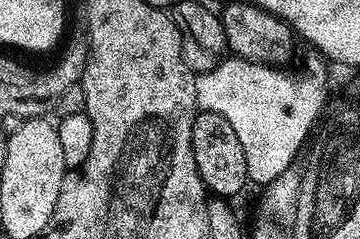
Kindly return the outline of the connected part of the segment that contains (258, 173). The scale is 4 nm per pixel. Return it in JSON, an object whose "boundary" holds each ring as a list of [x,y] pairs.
{"boundary":[[[235,56],[225,57],[212,70],[195,75],[197,107],[226,116],[238,135],[242,152],[246,152],[248,181],[257,182],[260,188],[276,180],[297,161],[296,153],[328,98],[329,67],[323,57],[312,57],[316,58],[309,60],[308,71],[297,78],[291,78],[284,74],[288,72],[275,66],[263,66]]]}

